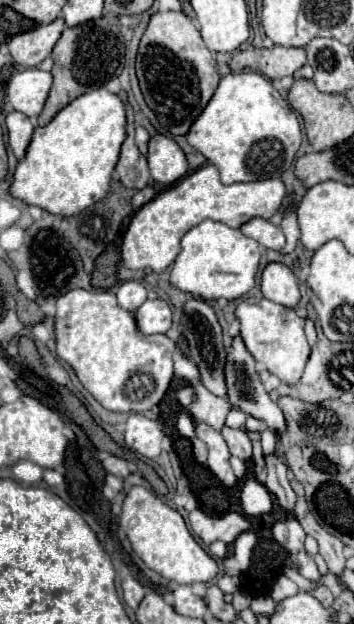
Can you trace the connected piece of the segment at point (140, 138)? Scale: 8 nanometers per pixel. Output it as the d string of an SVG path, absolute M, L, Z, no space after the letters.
M137 126L137 130L135 130L135 144L137 144L137 148L139 148L139 152L143 156L147 156L147 142L149 142L147 130L141 128L141 126Z

